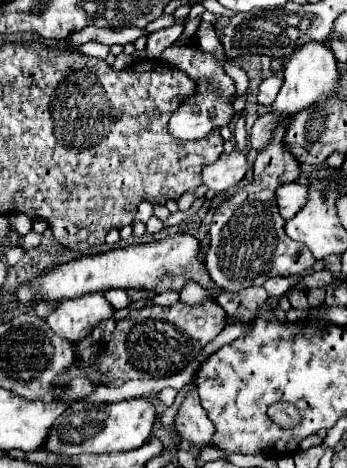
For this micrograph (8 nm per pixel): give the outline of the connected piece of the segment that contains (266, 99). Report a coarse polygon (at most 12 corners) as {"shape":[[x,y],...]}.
{"shape":[[267,77],[259,87],[257,103],[275,101],[283,77]]}

